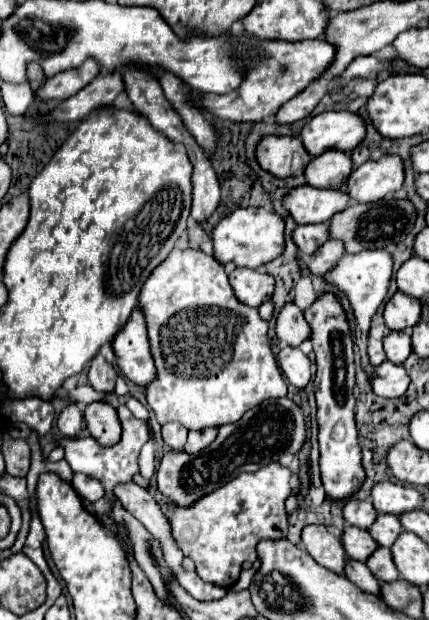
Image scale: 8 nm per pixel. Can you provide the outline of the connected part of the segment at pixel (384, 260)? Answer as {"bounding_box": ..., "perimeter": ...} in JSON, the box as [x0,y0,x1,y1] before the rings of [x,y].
{"bounding_box":[324,250,392,376],"perimeter":[[[368,250],[368,252],[360,252],[360,254],[344,254],[340,264],[336,264],[336,268],[332,268],[332,272],[324,274],[324,280],[338,288],[350,302],[352,306],[352,314],[356,320],[356,344],[360,348],[362,354],[362,366],[366,370],[368,376],[372,376],[372,366],[368,362],[366,356],[366,338],[368,338],[368,330],[370,330],[370,320],[376,312],[376,308],[382,304],[388,284],[390,284],[390,276],[392,276],[392,258],[388,252],[384,250]]]}

